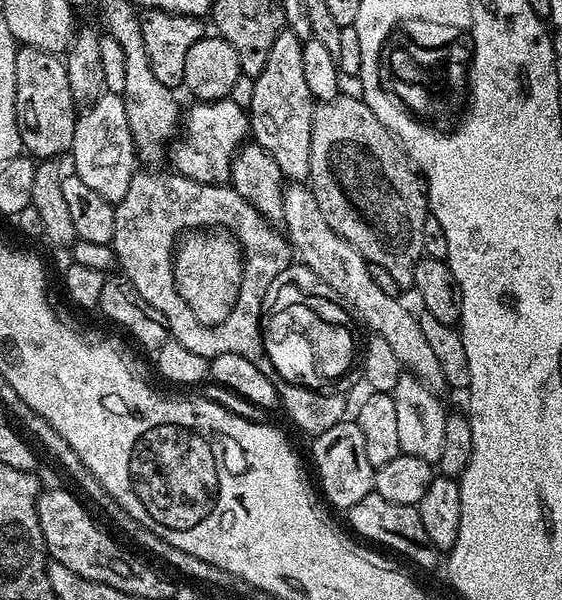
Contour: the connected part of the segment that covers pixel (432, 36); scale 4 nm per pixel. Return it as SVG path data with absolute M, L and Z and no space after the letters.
M404 21L393 25L392 28L385 32L385 43L381 45L379 50L379 80L383 82L383 88L386 91L392 91L394 95L406 105L411 114L416 119L423 120L424 123L436 129L451 129L462 120L463 116L467 114L469 109L469 101L471 100L471 52L472 48L466 42L463 43L459 39L454 39L454 34L445 33L445 28L437 21Z

